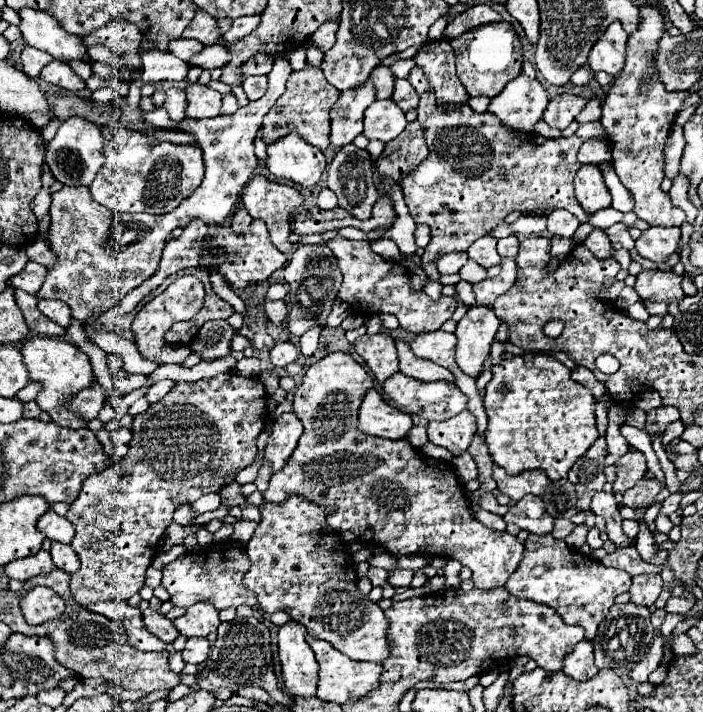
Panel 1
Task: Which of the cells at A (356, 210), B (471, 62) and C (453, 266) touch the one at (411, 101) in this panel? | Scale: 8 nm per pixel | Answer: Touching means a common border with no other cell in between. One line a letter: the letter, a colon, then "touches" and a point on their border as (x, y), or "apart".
A: apart
B: apart
C: apart

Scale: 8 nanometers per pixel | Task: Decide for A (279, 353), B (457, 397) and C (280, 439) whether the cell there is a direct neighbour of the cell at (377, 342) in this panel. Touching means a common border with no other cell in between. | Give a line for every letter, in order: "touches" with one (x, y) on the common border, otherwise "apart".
A: apart
B: touches (388, 376)
C: apart

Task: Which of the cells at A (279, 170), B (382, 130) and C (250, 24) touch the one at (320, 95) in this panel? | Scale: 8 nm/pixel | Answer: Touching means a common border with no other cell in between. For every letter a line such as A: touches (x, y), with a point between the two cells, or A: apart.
A: touches (300, 137)
B: apart
C: apart

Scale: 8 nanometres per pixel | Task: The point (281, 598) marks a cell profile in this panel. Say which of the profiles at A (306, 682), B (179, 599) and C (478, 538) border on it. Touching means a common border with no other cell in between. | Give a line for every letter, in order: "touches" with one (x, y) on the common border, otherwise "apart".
A: touches (301, 624)
B: touches (246, 573)
C: touches (311, 501)

